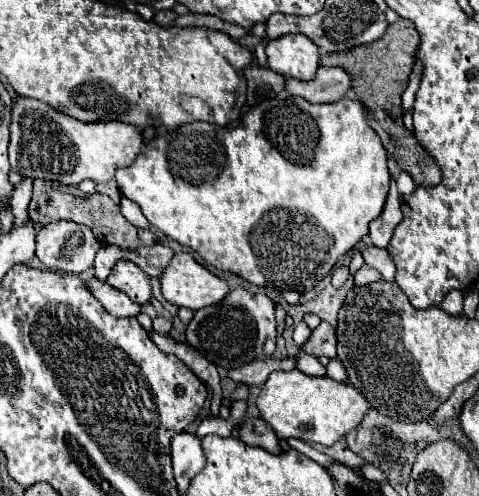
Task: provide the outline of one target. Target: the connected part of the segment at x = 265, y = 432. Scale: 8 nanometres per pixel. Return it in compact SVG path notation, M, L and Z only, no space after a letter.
M252 419L252 421L244 421L238 429L240 433L240 439L248 445L254 445L254 447L262 447L270 453L280 453L280 445L278 445L278 437L276 437L276 431L272 431L272 427L268 427L264 423L264 419Z

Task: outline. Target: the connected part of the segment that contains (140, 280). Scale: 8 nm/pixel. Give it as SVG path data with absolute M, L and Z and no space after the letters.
M120 259L108 279L106 279L112 287L120 289L122 293L126 293L132 301L136 301L138 305L144 305L152 299L152 285L150 285L150 277L132 261L128 259Z

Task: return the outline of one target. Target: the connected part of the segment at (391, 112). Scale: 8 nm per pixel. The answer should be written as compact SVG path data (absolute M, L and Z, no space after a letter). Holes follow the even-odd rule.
M398 19L388 27L382 39L370 43L370 45L360 45L344 53L330 53L322 57L324 67L342 67L350 73L352 77L352 89L356 91L358 99L368 107L372 117L384 127L384 131L390 135L396 151L394 159L398 165L410 173L416 181L416 185L436 185L440 183L442 175L440 169L436 167L436 161L432 161L432 155L422 151L420 143L416 143L414 133L410 133L404 123L402 123L402 93L408 87L408 77L414 67L416 59L416 47L420 45L420 33L416 27L412 27L412 21L408 19ZM414 169L420 169L420 175L414 173Z

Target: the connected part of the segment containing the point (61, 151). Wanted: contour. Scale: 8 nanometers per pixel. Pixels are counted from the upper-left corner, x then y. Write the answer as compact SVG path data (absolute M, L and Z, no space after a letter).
M18 97L10 123L10 165L12 171L30 179L50 179L64 185L78 185L84 179L110 181L116 169L130 165L142 149L142 135L136 127L108 121L82 123L54 107L30 97Z

